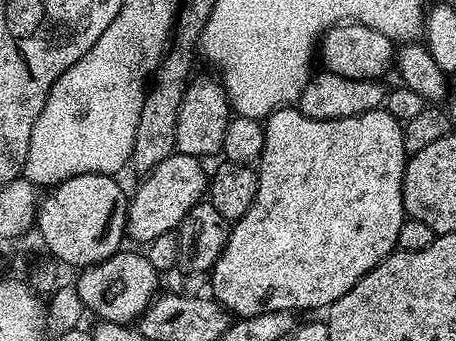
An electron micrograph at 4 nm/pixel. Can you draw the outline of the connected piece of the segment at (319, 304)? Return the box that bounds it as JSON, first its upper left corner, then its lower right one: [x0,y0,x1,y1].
[211,106,407,319]

